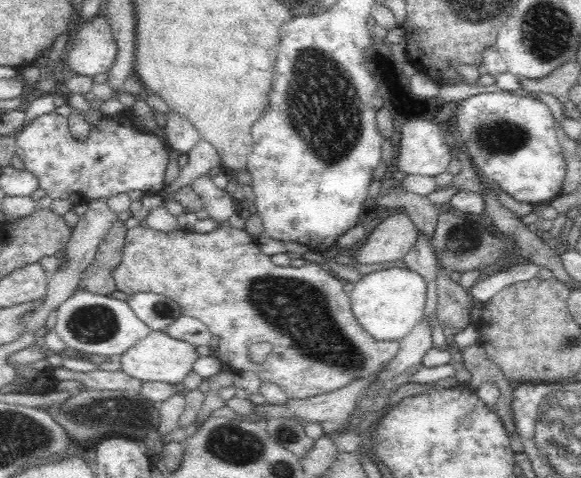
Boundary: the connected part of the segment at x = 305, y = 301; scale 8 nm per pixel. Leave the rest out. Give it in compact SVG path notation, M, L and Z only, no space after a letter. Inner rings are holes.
M141 223L127 231L121 262L112 272L116 290L121 290L121 292L125 292L127 295L132 295L137 292L153 292L172 298L180 306L182 315L198 319L203 322L203 324L207 325L212 336L219 336L217 357L225 368L235 372L241 370L254 372L262 381L277 384L277 386L287 394L289 399L314 397L327 392L333 392L333 390L337 390L337 388L341 388L341 386L347 386L349 382L353 382L353 380L357 380L357 378L369 378L371 374L376 374L377 370L380 370L383 364L390 362L398 353L398 341L377 340L370 334L367 334L365 329L359 326L352 313L348 293L343 290L344 282L338 279L336 274L331 272L328 266L323 266L322 264L311 261L306 261L304 266L299 268L290 265L277 266L271 261L269 255L259 250L255 238L251 240L251 242L245 244L245 236L247 236L247 233L245 228L236 229L230 225L223 225L207 233L195 233L194 230L181 231L179 228L176 231L159 232L158 230L145 227L145 224ZM260 342L269 342L272 346L272 351L263 362L253 363L251 359L247 357L247 350L248 347Z

